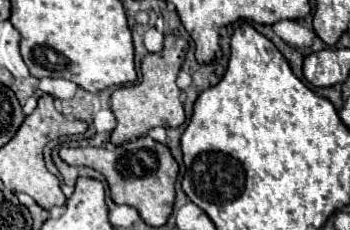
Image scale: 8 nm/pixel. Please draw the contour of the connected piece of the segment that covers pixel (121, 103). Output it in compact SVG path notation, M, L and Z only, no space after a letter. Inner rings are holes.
M168 34L164 40L164 48L162 52L156 54L146 54L142 58L142 82L130 86L130 88L118 88L112 92L112 112L118 120L114 132L112 132L112 144L122 144L134 136L146 136L148 130L156 128L156 126L164 126L164 128L178 128L184 124L186 114L184 114L184 106L180 100L180 88L176 86L176 78L180 72L180 66L184 62L186 56L186 48L188 42L180 36Z

